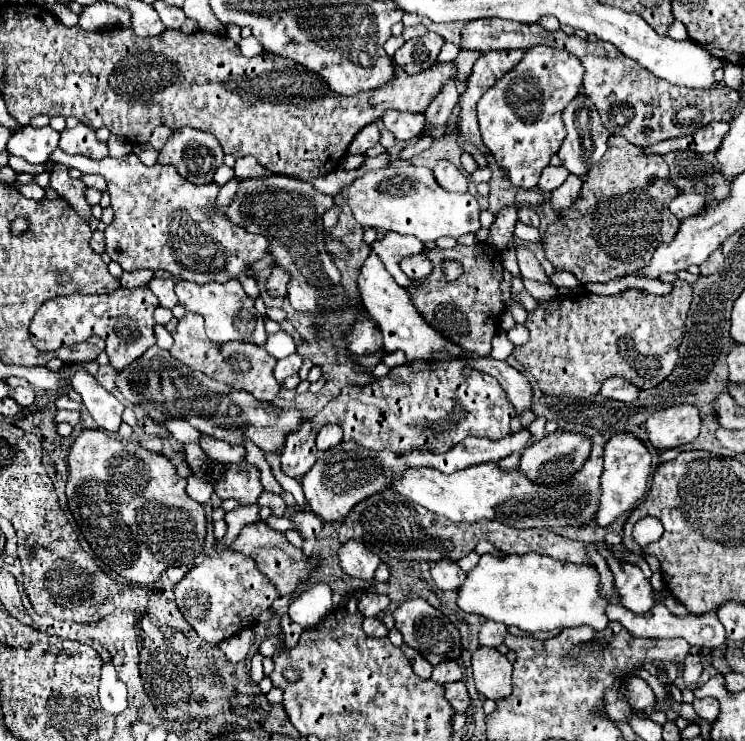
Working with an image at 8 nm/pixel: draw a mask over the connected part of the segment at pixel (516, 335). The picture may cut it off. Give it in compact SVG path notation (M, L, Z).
M517 325L517 327L513 327L507 335L509 335L509 339L511 339L515 345L523 345L523 343L529 341L529 331L527 331L525 325Z

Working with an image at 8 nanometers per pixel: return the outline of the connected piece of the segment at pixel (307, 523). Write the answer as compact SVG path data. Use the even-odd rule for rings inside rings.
M287 507L285 517L291 519L299 527L299 531L305 539L317 537L323 528L320 519L309 511L301 513L301 511L295 511L293 507Z

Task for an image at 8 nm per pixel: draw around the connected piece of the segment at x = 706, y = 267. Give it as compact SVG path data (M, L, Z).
M721 249L713 251L713 253L709 255L709 259L707 259L705 263L701 263L701 265L699 265L701 275L711 275L711 273L717 273L717 271L721 271L721 267L723 267L723 253L721 253Z

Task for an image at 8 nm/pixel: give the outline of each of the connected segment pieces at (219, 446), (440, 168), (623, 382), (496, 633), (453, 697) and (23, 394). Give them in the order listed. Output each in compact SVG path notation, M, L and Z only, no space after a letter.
M201 435L199 437L199 445L205 451L205 455L213 461L221 461L221 463L241 463L245 459L245 449L239 447L231 447L229 443L223 443L219 439L211 439L209 435Z
M439 161L437 167L433 169L433 173L435 173L437 183L447 191L467 191L467 187L469 187L467 175L449 161Z
M611 377L603 383L599 395L603 397L609 397L609 399L615 399L615 401L623 401L623 403L631 403L639 397L639 389L627 381L627 379L621 379L621 377Z
M485 621L479 631L479 643L485 647L499 647L503 643L505 633L507 633L507 625L495 623L495 621Z
M463 681L447 683L447 685L445 685L445 697L447 697L447 701L453 705L455 713L465 713L465 711L469 709L469 705L471 705L471 697L469 697Z
M17 387L17 389L9 391L9 397L15 399L19 405L29 407L33 403L33 399L35 399L35 391L33 391L33 387Z

